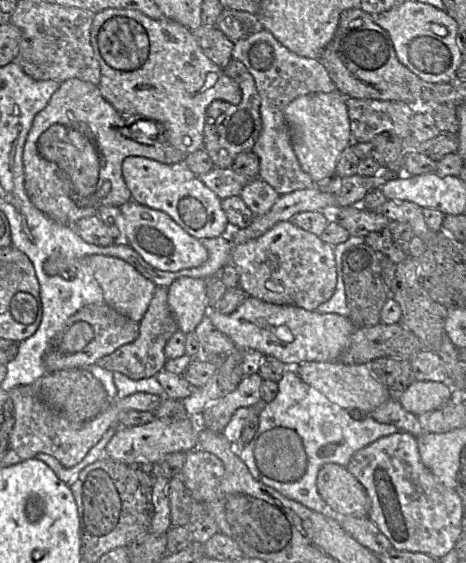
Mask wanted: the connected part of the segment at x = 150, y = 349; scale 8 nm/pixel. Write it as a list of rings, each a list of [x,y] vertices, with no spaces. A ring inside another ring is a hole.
[[[156,286],[148,309],[139,322],[138,337],[133,342],[125,344],[111,354],[100,358],[96,364],[112,372],[122,373],[132,380],[156,377],[164,369],[168,360],[164,352],[165,346],[177,330],[177,323],[168,305],[168,289]]]

